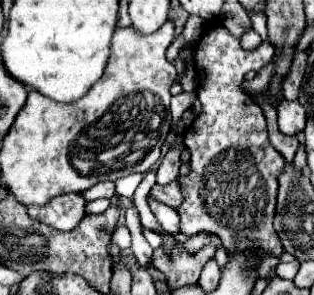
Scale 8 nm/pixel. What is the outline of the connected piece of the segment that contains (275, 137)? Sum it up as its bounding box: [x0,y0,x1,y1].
[260,101,298,161]

